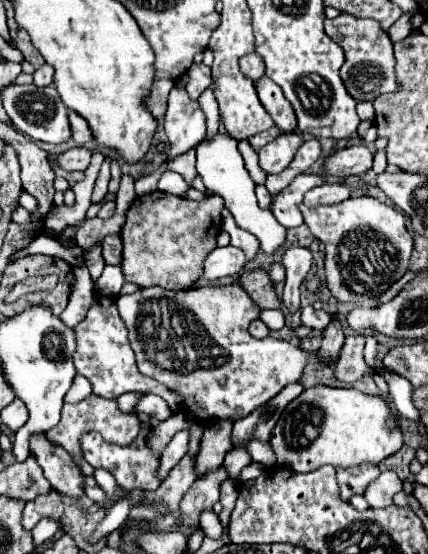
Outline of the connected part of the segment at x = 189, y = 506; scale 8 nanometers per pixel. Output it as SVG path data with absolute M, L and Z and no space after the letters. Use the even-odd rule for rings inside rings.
M220 467L216 471L210 471L210 475L204 475L202 479L196 479L190 491L180 501L180 527L186 529L198 529L198 521L204 509L212 509L212 505L218 501L218 485L226 479L226 471Z

